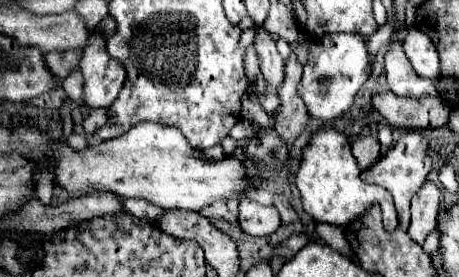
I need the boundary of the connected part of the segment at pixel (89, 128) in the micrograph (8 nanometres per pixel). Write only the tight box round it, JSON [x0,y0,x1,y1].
[83,110,107,134]

